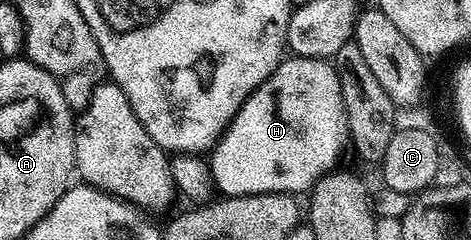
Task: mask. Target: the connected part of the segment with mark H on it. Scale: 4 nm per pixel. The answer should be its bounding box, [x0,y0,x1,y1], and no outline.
[208,56,350,198]

